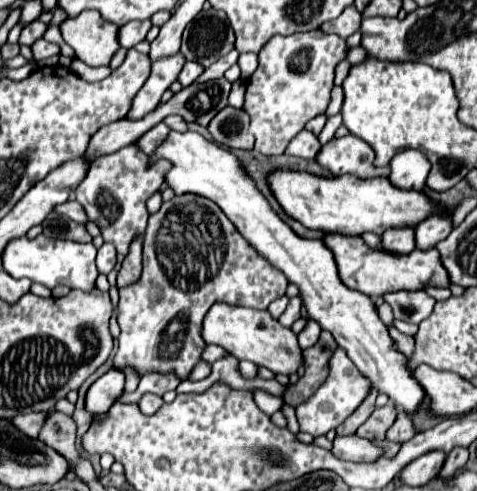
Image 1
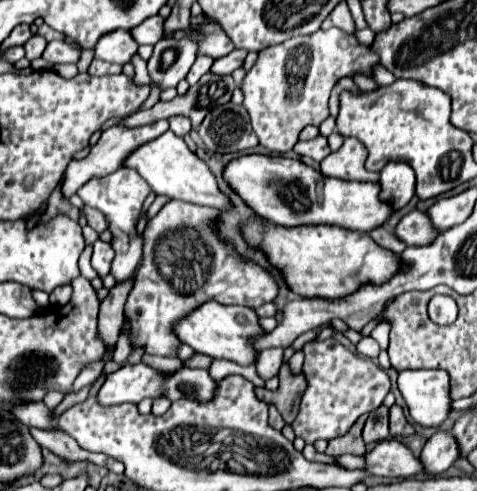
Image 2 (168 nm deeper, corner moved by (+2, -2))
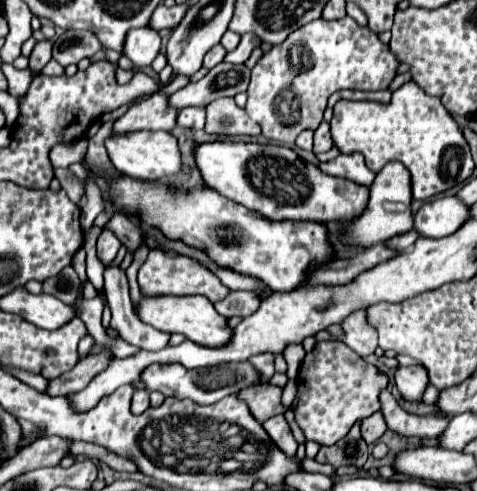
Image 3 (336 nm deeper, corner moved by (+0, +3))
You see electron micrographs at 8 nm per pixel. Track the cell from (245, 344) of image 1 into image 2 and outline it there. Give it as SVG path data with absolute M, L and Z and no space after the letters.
M214 300L204 302L200 308L192 310L190 316L184 316L184 320L178 320L176 326L172 326L172 332L176 332L178 340L186 342L194 348L194 352L210 356L210 358L222 358L236 364L252 364L256 362L256 352L248 346L248 336L262 334L262 328L258 326L258 316L246 308L246 306L222 306Z

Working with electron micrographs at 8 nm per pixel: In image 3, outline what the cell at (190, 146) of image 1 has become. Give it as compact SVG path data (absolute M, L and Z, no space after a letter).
M136 131L130 135L116 135L106 139L106 149L110 161L118 171L142 181L156 181L168 175L176 175L182 169L182 157L178 149L178 139L168 131Z

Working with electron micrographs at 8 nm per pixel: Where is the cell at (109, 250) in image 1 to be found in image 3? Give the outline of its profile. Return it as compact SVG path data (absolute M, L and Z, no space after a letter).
M102 231L100 237L98 237L98 259L104 263L104 265L110 265L116 257L120 249L120 241L118 237L112 233L112 231Z

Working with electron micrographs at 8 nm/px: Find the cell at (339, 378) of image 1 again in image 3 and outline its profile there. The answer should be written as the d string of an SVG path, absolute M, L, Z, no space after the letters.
M318 341L310 353L306 353L300 371L298 371L298 395L292 403L292 411L296 415L296 423L304 431L308 441L316 441L320 445L334 445L352 429L358 419L370 417L380 409L380 391L388 387L388 375L380 367L364 361L356 351L338 341Z

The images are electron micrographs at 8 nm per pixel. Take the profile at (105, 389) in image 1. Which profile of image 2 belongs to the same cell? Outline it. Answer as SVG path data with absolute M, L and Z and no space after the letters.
M134 364L134 366L124 366L120 368L118 372L110 374L106 378L106 382L102 384L100 392L98 392L98 398L100 398L100 404L108 406L108 404L124 404L124 402L134 402L138 404L140 400L144 398L168 398L168 400L180 400L180 398L194 398L194 400L212 400L212 396L216 394L216 380L210 378L208 370L202 370L202 368L196 368L196 370L190 370L190 368L180 368L172 374L164 374L156 368L150 368L146 364Z

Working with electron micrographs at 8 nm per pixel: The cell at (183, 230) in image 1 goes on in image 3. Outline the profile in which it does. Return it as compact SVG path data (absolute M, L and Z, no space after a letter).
M152 249L148 253L148 259L144 261L144 265L138 271L138 285L142 295L150 295L150 297L158 297L158 295L206 295L210 301L220 301L224 299L230 289L226 285L222 285L222 281L208 269L204 267L198 259L192 257L184 257L184 255L168 255L162 249Z

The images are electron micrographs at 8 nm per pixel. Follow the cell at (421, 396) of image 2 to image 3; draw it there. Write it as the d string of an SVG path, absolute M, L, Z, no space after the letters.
M410 365L410 367L398 367L394 373L396 387L400 395L408 401L422 401L424 391L430 383L428 371L422 365Z

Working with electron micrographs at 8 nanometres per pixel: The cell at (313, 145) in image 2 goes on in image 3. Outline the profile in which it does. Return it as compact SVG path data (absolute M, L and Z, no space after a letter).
M322 121L320 127L314 131L314 153L328 151L328 149L332 149L332 145L334 145L334 141L330 135L330 125L326 121Z

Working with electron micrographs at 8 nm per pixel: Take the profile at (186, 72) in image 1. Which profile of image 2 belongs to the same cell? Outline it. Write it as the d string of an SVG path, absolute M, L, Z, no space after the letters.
M198 56L198 60L194 62L194 66L190 68L186 80L188 80L190 84L196 84L196 82L206 74L206 72L210 72L212 62L214 62L214 58L210 58L210 56Z

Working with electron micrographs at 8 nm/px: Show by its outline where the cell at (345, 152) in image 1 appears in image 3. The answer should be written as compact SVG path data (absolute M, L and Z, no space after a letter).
M340 153L336 159L320 163L320 169L326 175L344 177L358 185L370 185L376 177L376 173L366 167L362 153Z

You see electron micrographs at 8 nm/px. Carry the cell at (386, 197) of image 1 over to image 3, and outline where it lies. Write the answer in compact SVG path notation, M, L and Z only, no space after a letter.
M214 141L196 147L196 165L206 185L272 221L352 221L364 213L370 189L322 173L282 145Z

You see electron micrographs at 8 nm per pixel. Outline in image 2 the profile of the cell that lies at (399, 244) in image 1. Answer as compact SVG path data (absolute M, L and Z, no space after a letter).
M420 210L408 212L400 224L396 226L396 236L406 244L406 246L424 246L432 244L440 232L434 228L430 216Z

